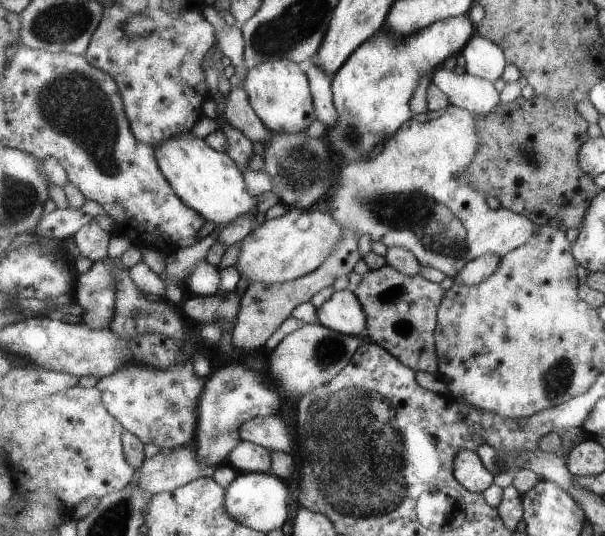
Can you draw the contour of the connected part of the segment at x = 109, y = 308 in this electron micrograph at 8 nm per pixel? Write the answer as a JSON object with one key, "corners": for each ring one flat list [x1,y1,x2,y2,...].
{"corners":[[132,245,122,256,115,260,107,256,98,262,94,262,93,267,84,274,77,274,75,294,73,299,84,307,85,313,81,317,81,323,85,323,94,330,109,328,116,312,118,279,116,273,119,270,129,270,130,267,143,261,143,253,139,246]]}

